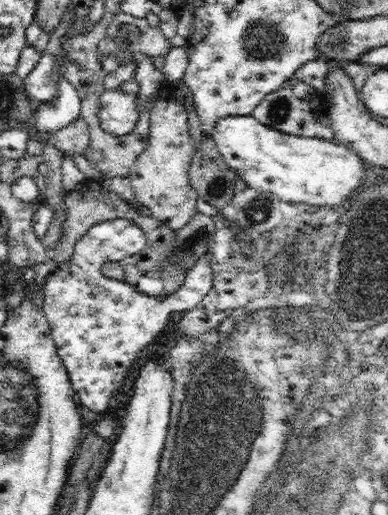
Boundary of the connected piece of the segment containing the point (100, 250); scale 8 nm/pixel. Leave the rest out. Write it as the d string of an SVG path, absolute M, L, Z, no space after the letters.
M116 218L93 225L78 241L76 241L72 257L64 263L58 264L56 269L48 275L42 285L43 305L42 313L51 329L51 336L56 344L57 354L60 356L68 372L71 386L80 406L86 406L100 413L107 410L108 402L114 391L125 388L122 383L132 370L136 359L156 335L164 329L170 315L196 307L212 288L212 268L209 256L202 255L191 270L188 270L186 281L174 293L164 296L151 296L139 292L125 281L108 279L102 274L102 265L106 261L122 261L122 259L140 253L146 245L146 236L141 227L132 220Z

